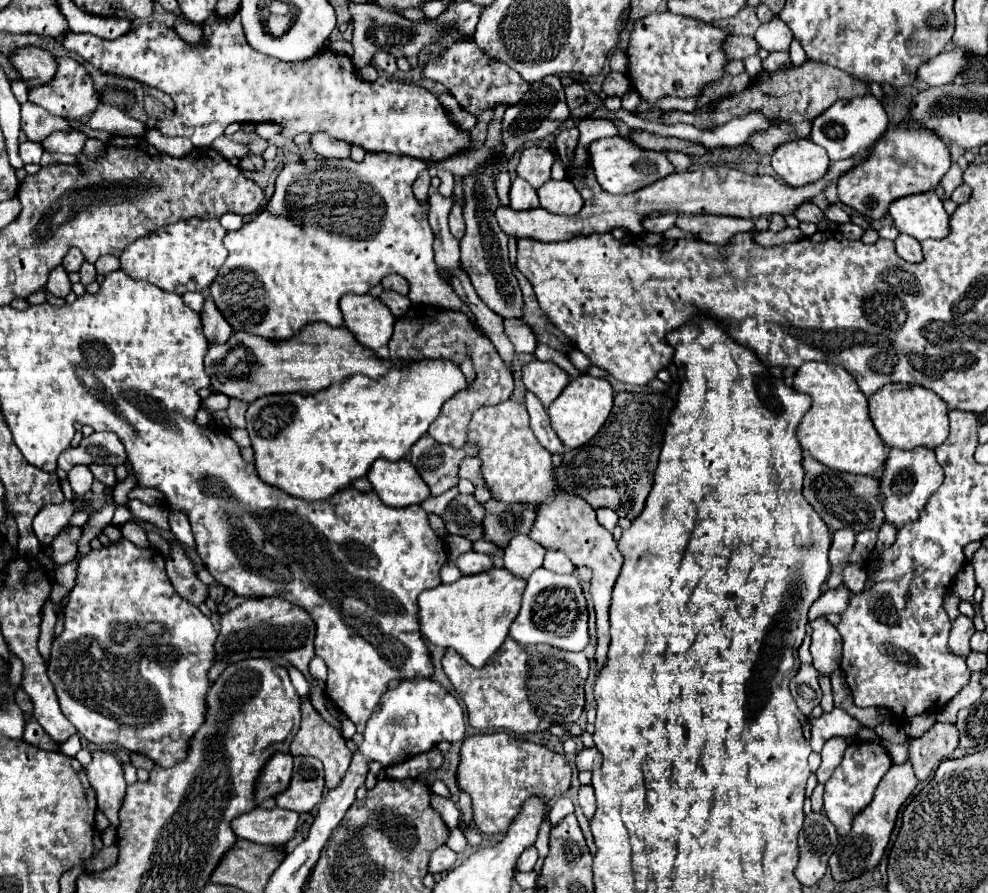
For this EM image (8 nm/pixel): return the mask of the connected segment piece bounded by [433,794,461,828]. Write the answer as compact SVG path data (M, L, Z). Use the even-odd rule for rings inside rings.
M433 794L433 802L435 802L435 808L439 810L439 814L443 816L445 824L447 824L449 828L459 828L459 818L461 818L461 814L459 814L459 810L457 810L457 804L451 802L451 800L443 800L443 798L439 798L439 796L435 796L435 794Z

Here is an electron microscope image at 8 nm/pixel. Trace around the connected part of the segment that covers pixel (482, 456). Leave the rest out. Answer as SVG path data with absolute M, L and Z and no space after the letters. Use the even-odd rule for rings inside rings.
M507 400L497 406L479 408L469 426L467 442L479 448L477 458L481 460L481 474L491 498L501 502L521 502L535 504L535 522L531 528L531 538L543 548L563 550L575 566L587 566L595 576L595 612L597 612L597 668L603 668L609 648L609 604L615 580L623 566L623 556L617 550L617 542L609 530L605 530L597 518L595 510L579 496L569 494L559 488L553 476L551 454L539 444L529 428L529 412L523 402Z

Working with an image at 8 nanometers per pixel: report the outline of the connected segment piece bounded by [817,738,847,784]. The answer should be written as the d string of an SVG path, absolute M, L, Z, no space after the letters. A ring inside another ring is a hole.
M833 738L833 740L829 740L829 742L823 746L823 750L821 750L823 762L821 762L819 770L817 770L817 780L819 780L821 784L825 784L825 782L829 780L829 776L833 774L833 770L839 766L845 748L847 748L847 742L845 742L843 738Z

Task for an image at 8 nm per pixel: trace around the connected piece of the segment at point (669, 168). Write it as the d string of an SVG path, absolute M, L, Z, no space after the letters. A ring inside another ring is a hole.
M621 136L595 140L595 142L591 142L589 152L591 152L591 166L595 164L593 168L595 168L595 176L597 176L599 184L603 186L603 190L607 190L611 194L635 192L635 190L645 188L675 172L675 166L667 160L665 154L641 150L635 144L631 144L627 138L621 138Z

